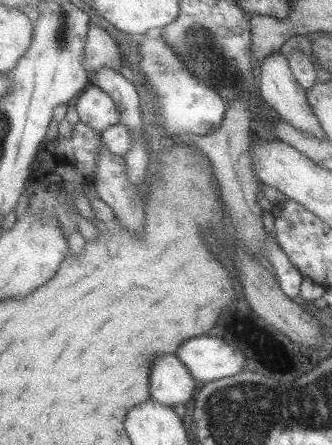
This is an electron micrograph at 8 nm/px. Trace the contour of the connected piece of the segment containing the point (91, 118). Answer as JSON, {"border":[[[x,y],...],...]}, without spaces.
{"border":[[[91,84],[77,99],[79,120],[100,134],[120,123],[121,113],[112,97],[101,87]]]}

